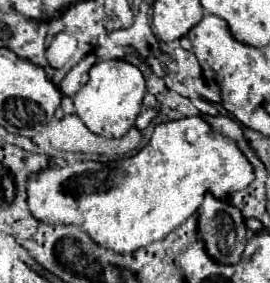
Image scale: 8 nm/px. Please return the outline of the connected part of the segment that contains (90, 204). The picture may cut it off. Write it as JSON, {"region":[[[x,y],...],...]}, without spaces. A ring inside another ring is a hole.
{"region":[[[190,117],[156,125],[148,145],[132,157],[122,159],[122,165],[116,163],[116,167],[110,167],[108,163],[76,161],[74,165],[46,165],[44,169],[38,169],[32,173],[32,177],[28,177],[26,201],[28,211],[40,223],[76,225],[94,243],[118,255],[126,255],[174,233],[194,211],[200,209],[204,195],[212,193],[212,197],[224,199],[226,195],[246,189],[250,181],[252,167],[236,149],[236,145],[230,139],[214,133],[200,117]]]}

